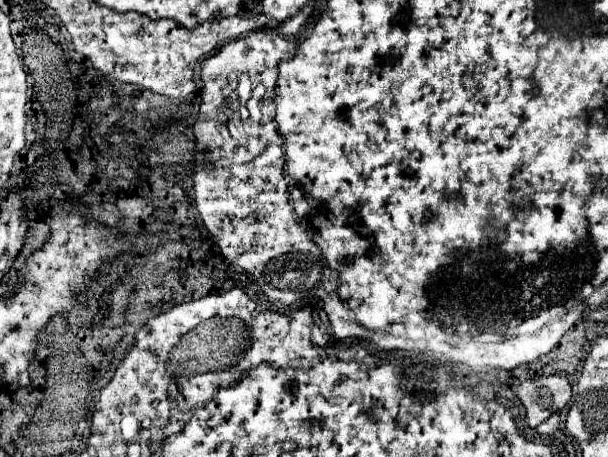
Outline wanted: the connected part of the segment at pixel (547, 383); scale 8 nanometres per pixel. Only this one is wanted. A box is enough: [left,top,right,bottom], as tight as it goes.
[515,374,571,428]

